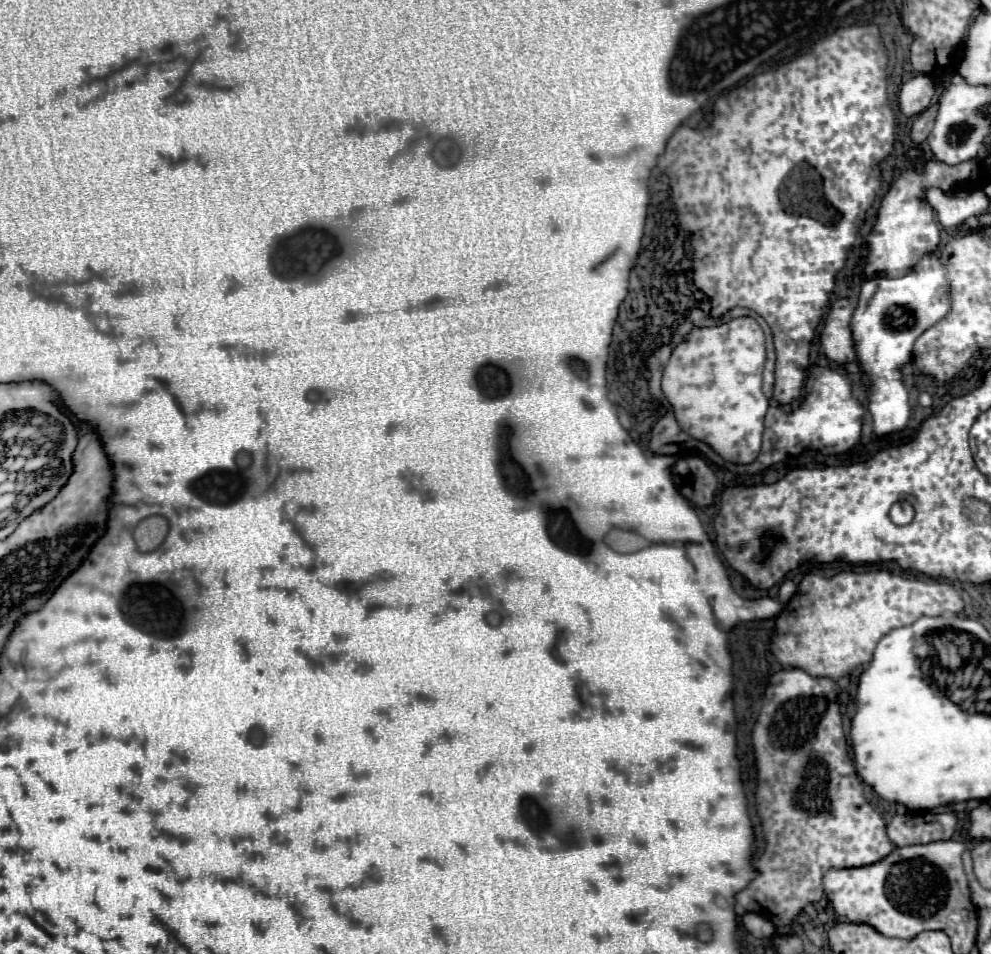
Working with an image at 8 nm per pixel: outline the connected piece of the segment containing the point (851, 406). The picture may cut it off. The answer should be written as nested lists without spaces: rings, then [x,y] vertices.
[[[811,367],[809,369],[809,379],[807,379],[807,393],[803,403],[793,409],[793,411],[785,411],[779,403],[771,403],[767,417],[765,417],[765,433],[763,433],[763,449],[761,455],[755,463],[751,465],[731,465],[725,463],[723,459],[719,459],[719,455],[715,455],[715,451],[693,439],[693,447],[697,447],[709,461],[713,461],[715,465],[727,467],[731,471],[741,471],[741,473],[749,473],[749,475],[757,475],[763,469],[767,469],[773,463],[783,461],[789,455],[799,455],[803,449],[815,445],[815,449],[823,447],[825,455],[831,453],[843,453],[847,449],[851,449],[859,437],[861,437],[861,425],[863,425],[863,407],[859,405],[859,401],[855,401],[851,397],[851,383],[847,379],[845,373],[837,373],[829,367]]]

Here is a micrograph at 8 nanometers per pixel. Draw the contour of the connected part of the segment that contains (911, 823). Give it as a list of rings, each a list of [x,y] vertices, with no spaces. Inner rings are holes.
[[[903,813],[895,815],[887,825],[887,835],[895,847],[921,845],[933,841],[949,841],[957,829],[955,813]]]

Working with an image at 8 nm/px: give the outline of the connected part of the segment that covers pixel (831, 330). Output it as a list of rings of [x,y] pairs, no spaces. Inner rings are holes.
[[[837,299],[829,309],[821,331],[821,345],[825,355],[841,365],[855,359],[855,349],[849,331],[851,315],[853,315],[851,303],[847,299]]]

